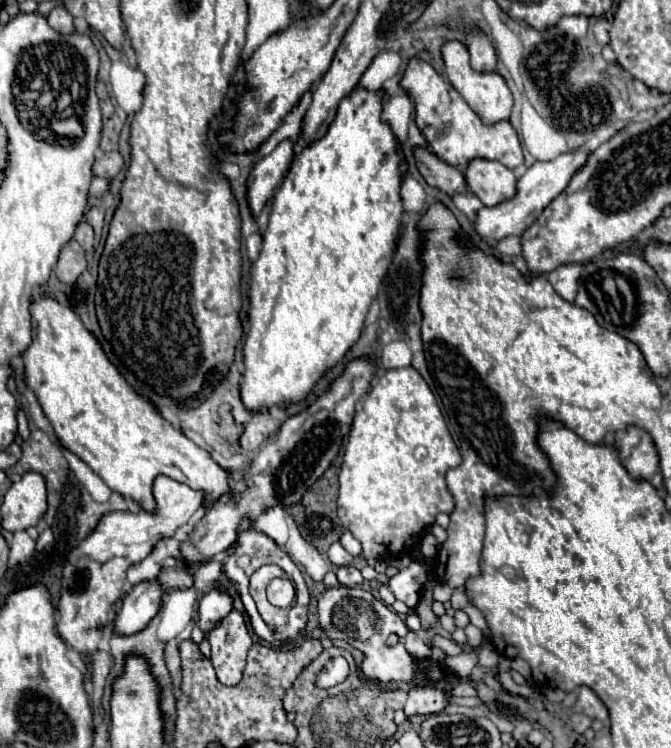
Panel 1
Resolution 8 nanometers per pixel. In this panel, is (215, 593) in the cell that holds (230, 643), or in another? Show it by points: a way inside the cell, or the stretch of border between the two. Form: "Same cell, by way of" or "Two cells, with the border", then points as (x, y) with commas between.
Two cells, with the border (207, 633), (210, 633), (210, 630), (213, 630), (234, 609)

